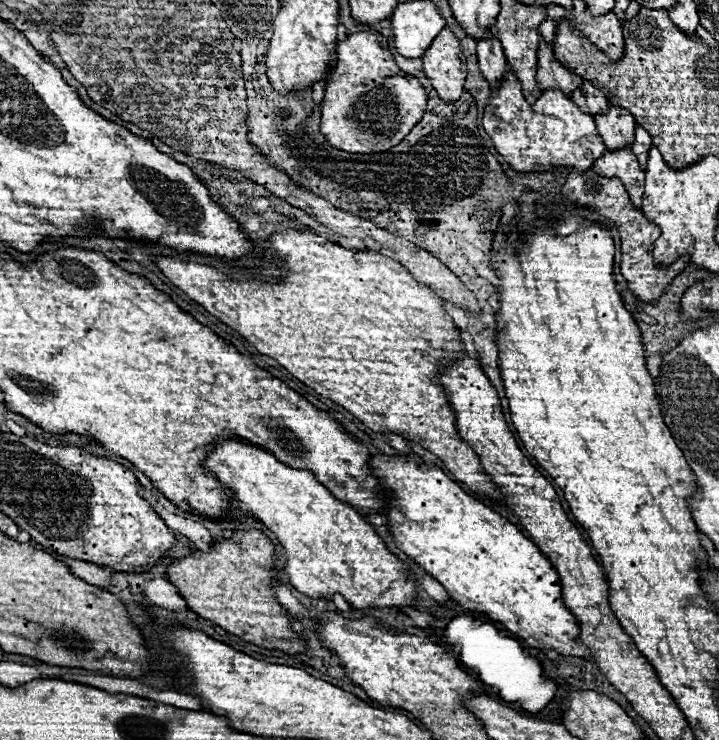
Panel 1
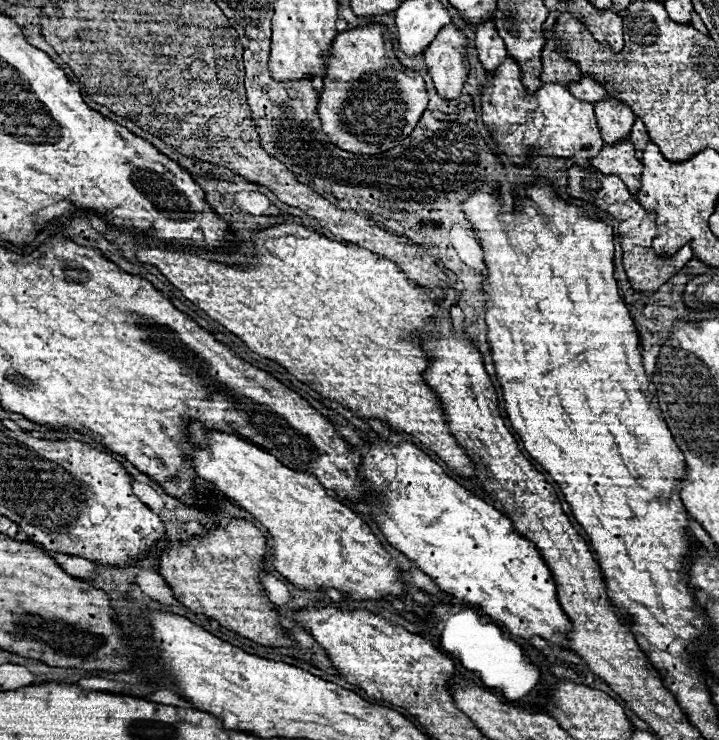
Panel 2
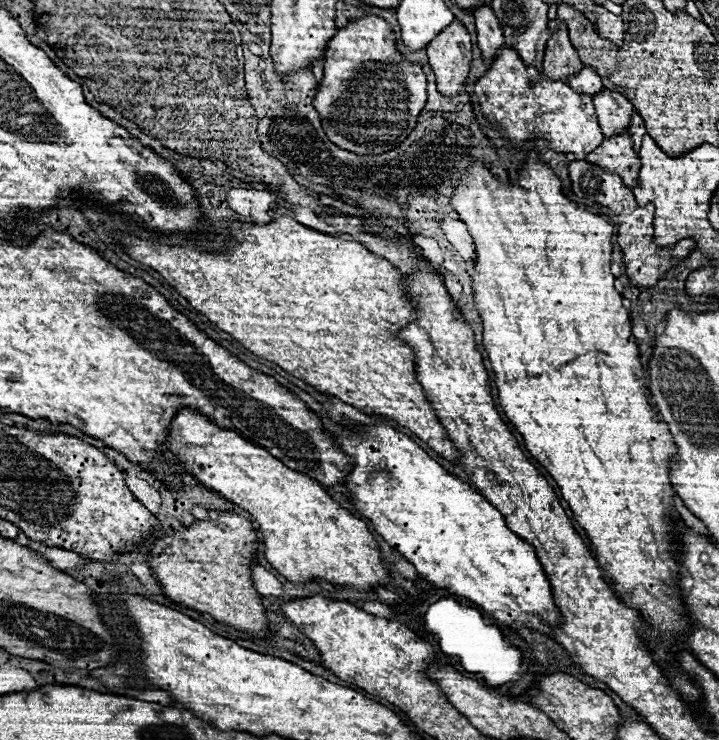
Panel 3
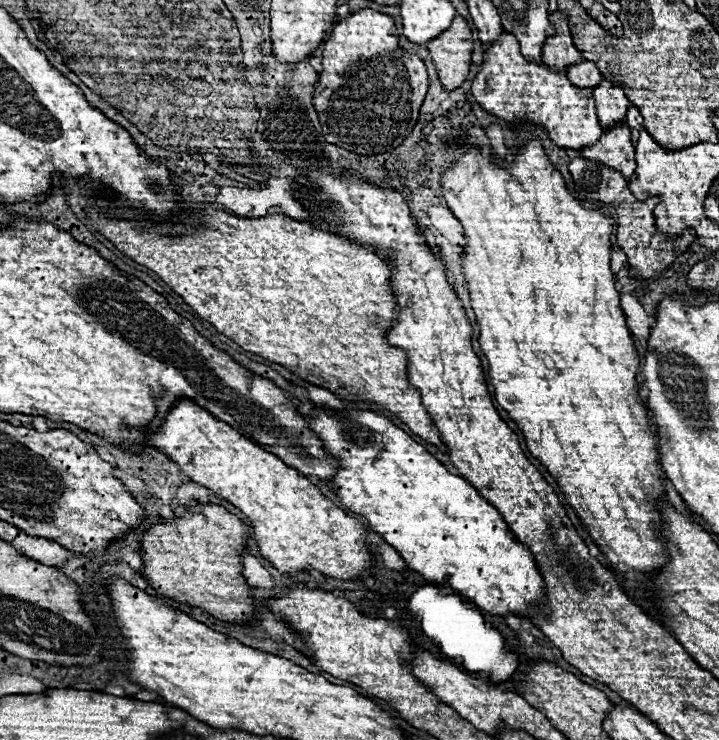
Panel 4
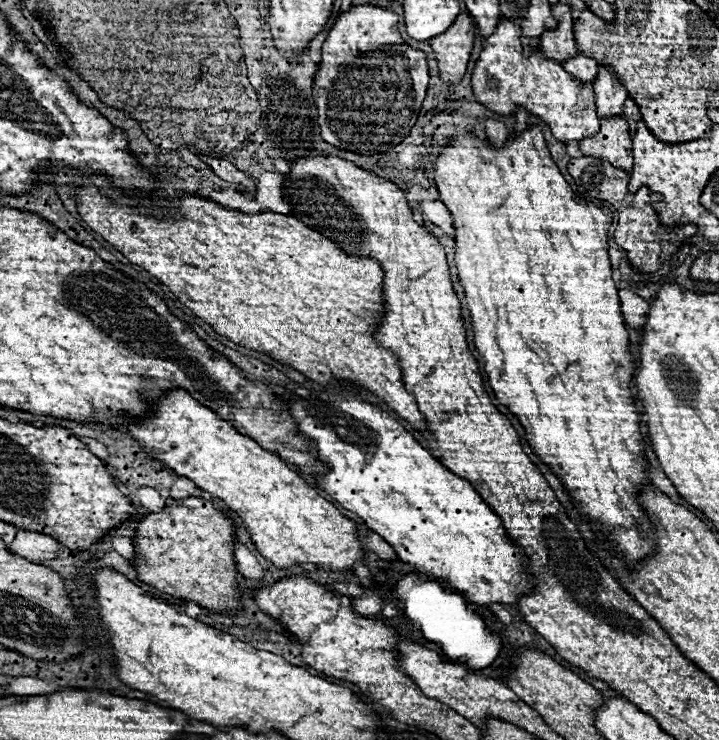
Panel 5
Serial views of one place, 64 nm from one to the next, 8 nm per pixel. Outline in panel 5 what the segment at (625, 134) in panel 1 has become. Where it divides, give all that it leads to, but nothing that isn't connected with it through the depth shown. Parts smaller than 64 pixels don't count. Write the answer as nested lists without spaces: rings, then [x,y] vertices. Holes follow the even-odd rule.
[[[600,66],[596,80],[592,82],[594,94],[596,94],[596,110],[598,116],[620,116],[624,100],[628,98],[626,88],[616,80],[612,72],[608,72],[606,66]]]

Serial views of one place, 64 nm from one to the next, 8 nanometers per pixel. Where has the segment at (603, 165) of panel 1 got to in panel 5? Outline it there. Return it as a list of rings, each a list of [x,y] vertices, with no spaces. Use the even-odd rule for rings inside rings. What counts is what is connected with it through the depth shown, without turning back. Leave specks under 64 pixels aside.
[[[624,116],[600,118],[598,134],[580,140],[578,146],[582,154],[606,158],[616,168],[626,172],[632,168],[632,140]]]

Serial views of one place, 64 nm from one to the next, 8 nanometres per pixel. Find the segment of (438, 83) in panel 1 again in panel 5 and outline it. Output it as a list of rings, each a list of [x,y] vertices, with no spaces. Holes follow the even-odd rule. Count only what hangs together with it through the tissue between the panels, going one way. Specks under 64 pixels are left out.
[[[460,12],[454,24],[440,36],[430,40],[430,46],[438,60],[440,78],[446,82],[460,82],[466,74],[466,66],[474,42],[474,20],[468,12]]]

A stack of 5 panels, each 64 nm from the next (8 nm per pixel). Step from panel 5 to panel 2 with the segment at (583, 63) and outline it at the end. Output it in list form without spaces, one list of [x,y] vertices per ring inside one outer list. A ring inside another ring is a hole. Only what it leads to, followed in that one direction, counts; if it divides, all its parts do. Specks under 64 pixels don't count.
[[[584,74],[578,82],[570,82],[568,84],[568,90],[578,98],[578,100],[584,100],[584,102],[600,102],[606,98],[606,90],[602,88],[602,84],[598,84],[596,78]]]

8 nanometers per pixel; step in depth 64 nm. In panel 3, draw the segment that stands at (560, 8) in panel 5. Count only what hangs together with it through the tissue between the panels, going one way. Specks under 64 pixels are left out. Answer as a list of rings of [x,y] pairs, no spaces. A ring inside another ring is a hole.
[[[564,22],[554,30],[552,38],[546,44],[546,54],[544,54],[544,74],[548,78],[558,78],[566,80],[572,74],[576,74],[582,68],[582,62],[578,58],[578,52],[570,44],[568,30]]]

